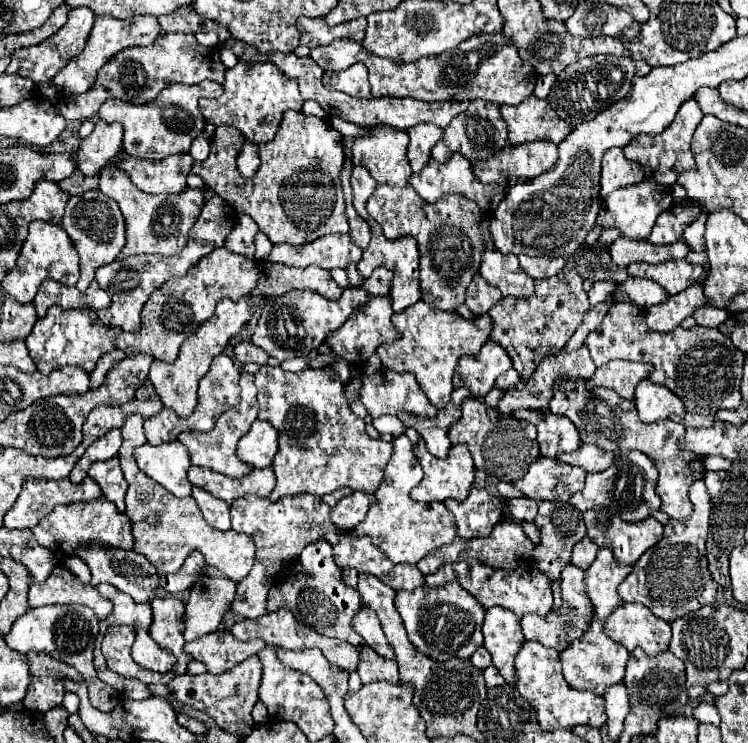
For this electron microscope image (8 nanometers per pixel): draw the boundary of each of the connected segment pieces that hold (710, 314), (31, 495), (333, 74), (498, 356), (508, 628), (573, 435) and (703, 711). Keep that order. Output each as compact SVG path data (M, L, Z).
M704 305L698 313L694 313L694 319L698 325L704 325L704 327L720 327L728 317L728 311L726 309L720 309L720 307L710 307L710 305Z
M86 477L82 483L74 485L70 479L60 479L60 481L46 481L46 479L28 479L22 487L22 493L18 495L14 507L4 515L4 525L8 529L32 529L40 523L40 519L44 519L56 505L64 503L76 503L76 501L94 501L102 497L102 491L98 487L98 483L94 483L94 479Z
M354 63L344 71L326 71L322 83L326 89L342 91L352 97L372 97L364 63Z
M488 341L478 355L460 359L454 371L454 387L466 387L474 397L484 397L494 387L498 375L510 367L508 353L498 343Z
M490 607L484 617L484 647L492 655L494 665L506 683L514 683L514 657L524 643L524 635L520 629L518 617L514 617L508 609Z
M520 411L520 417L538 429L538 443L542 457L556 457L558 453L572 453L580 447L580 435L574 423L558 417L552 411Z
M700 703L696 709L694 709L694 719L698 719L700 723L710 723L710 725L718 725L720 719L718 719L718 709L708 705L708 703Z

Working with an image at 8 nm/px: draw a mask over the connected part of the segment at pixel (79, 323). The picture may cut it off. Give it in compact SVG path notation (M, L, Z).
M54 305L46 313L46 317L38 319L32 333L26 337L26 347L30 351L30 357L36 363L36 369L42 375L50 375L54 369L64 365L78 365L84 371L92 371L96 367L96 361L104 355L116 349L114 337L118 335L118 327L106 327L100 323L94 309L72 309L64 311L62 307Z

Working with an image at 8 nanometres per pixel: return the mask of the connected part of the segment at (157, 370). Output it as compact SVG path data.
M250 295L242 297L238 303L232 299L222 299L216 305L216 313L206 323L202 323L202 327L198 327L198 331L194 335L190 335L190 339L186 339L186 343L182 343L180 355L172 365L154 359L154 363L150 365L148 379L152 381L164 407L174 409L180 417L194 413L194 407L198 405L198 383L200 383L202 375L206 375L206 371L210 369L212 359L222 353L228 339L240 333L242 325L252 317L254 309L256 309L256 301L252 301Z

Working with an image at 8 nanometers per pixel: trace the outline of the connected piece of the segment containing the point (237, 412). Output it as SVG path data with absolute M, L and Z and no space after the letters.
M242 375L240 377L240 403L236 407L232 407L230 411L226 411L214 425L212 431L208 433L194 433L194 431L184 431L178 435L178 441L190 451L190 459L192 459L192 465L202 465L202 467L210 467L212 471L218 471L226 477L242 477L246 475L250 469L250 465L242 463L238 457L236 457L236 443L238 439L250 429L250 425L254 423L256 415L258 415L258 401L256 401L256 387L254 387L254 375Z

